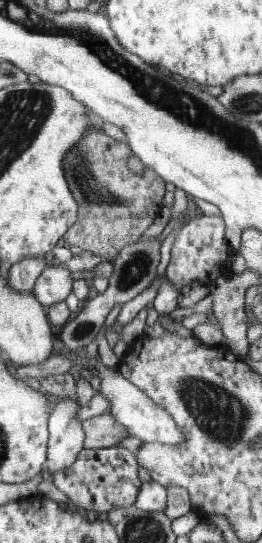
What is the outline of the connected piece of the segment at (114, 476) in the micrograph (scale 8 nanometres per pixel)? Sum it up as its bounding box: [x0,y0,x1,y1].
[51,445,143,514]

